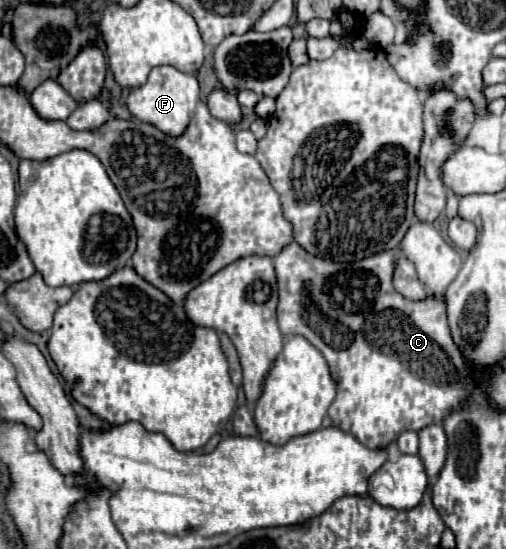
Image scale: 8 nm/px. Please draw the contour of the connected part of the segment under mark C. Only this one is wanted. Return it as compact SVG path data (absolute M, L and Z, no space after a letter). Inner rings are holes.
M290 241L276 257L274 257L274 267L276 267L276 277L278 277L278 293L280 293L280 303L278 303L278 325L280 325L280 331L284 337L294 337L294 335L302 335L306 337L328 361L330 365L330 371L332 371L332 377L336 381L336 399L332 401L332 407L328 409L328 415L332 419L332 423L336 427L340 427L342 431L346 431L346 425L348 431L360 441L364 443L366 447L370 449L376 449L376 447L386 447L390 441L394 441L398 437L400 431L404 429L412 429L412 431L418 431L430 423L440 423L446 413L460 405L460 401L470 395L470 391L474 389L474 377L472 377L472 371L466 367L462 355L458 353L458 347L454 345L452 337L450 337L450 329L448 329L448 321L446 321L446 305L444 301L438 301L438 299L424 299L424 301L408 301L404 299L402 295L398 295L398 291L394 289L392 285L392 277L394 277L394 265L398 261L398 251L382 251L382 255L372 255L372 257L366 257L362 261L356 261L352 265L340 265L340 263L332 263L332 261L324 261L324 259L318 259L310 253L306 253L296 241ZM312 305L318 307L318 311L312 309Z

